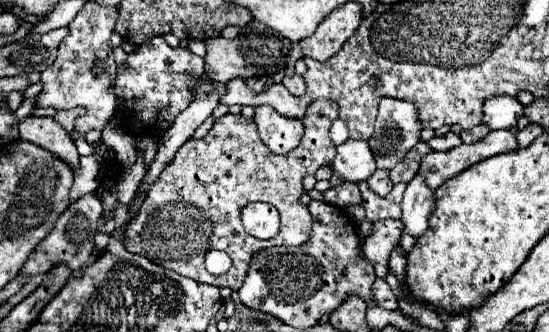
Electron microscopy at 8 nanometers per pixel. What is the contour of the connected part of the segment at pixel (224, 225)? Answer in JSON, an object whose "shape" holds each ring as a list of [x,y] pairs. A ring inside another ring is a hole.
{"shape":[[[330,99],[314,101],[306,109],[304,117],[308,117],[308,129],[302,143],[284,155],[276,155],[266,149],[252,119],[232,113],[216,119],[206,137],[186,141],[178,149],[174,161],[160,173],[158,181],[154,181],[138,217],[128,223],[124,231],[126,251],[138,253],[152,263],[182,273],[198,283],[238,291],[256,251],[274,245],[306,243],[312,231],[312,215],[308,207],[300,203],[300,197],[304,195],[302,179],[306,175],[314,175],[322,165],[330,165],[336,155],[336,145],[328,131],[338,119],[338,103]],[[252,201],[264,201],[278,209],[280,235],[262,241],[244,231],[240,211]],[[212,249],[220,249],[230,255],[232,267],[228,273],[212,275],[206,271],[204,257]]]}

